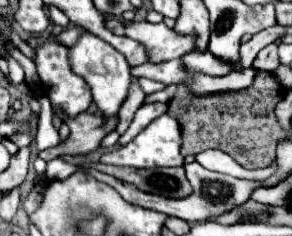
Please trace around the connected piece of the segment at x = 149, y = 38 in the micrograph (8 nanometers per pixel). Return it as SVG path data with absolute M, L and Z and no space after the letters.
M108 16L106 26L114 34L128 36L132 40L138 40L144 44L148 52L148 62L160 64L166 60L180 58L194 50L194 36L178 36L174 30L166 28L166 24L150 24L146 20L142 22L124 22L120 18Z

